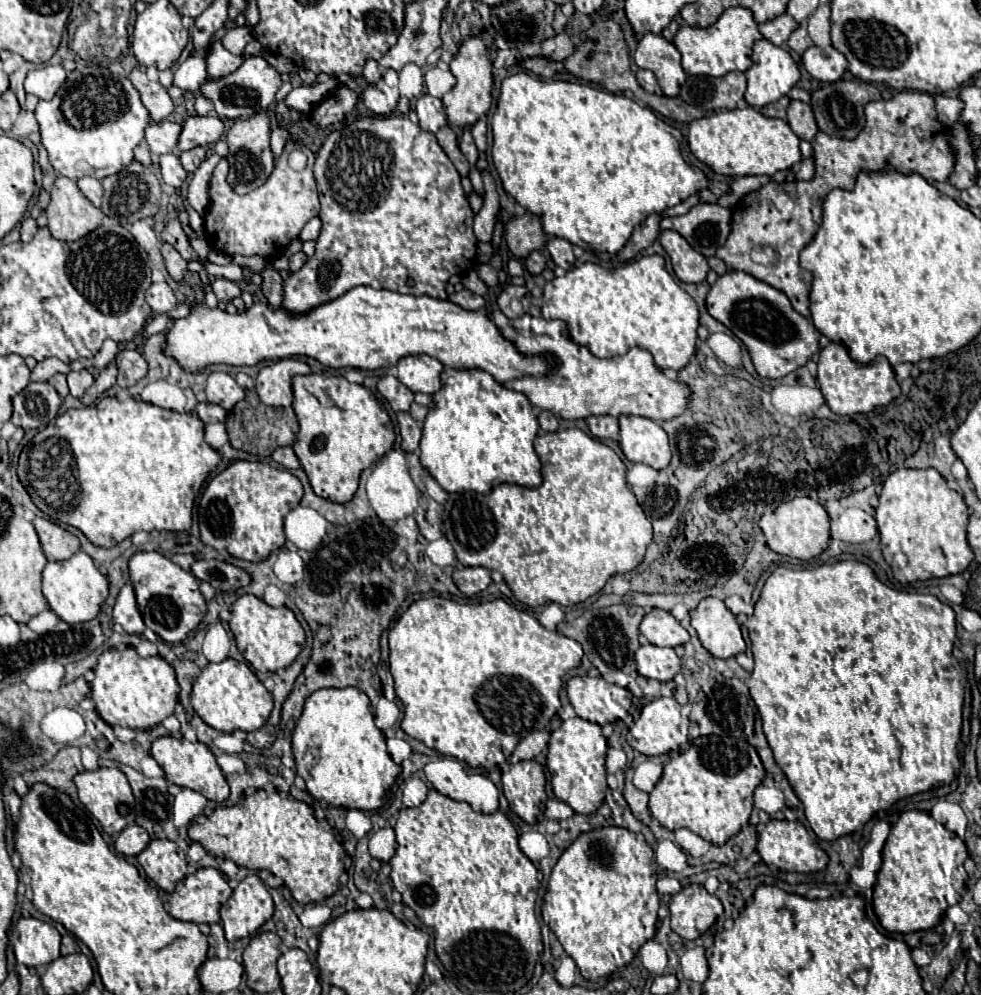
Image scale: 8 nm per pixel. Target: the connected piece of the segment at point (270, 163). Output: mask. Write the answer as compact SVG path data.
M273 105L253 117L247 119L237 119L233 123L233 127L227 131L227 145L229 145L229 183L235 189L237 195L245 195L249 191L253 191L255 187L263 185L273 167L275 167L275 155L271 151L269 145L269 137L271 137L271 113L273 113Z

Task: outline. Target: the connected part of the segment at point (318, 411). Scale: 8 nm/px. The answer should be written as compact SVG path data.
M295 375L291 387L293 409L299 419L299 433L293 451L299 457L313 491L333 503L351 501L361 471L393 449L395 429L389 413L367 387L349 383L341 375Z

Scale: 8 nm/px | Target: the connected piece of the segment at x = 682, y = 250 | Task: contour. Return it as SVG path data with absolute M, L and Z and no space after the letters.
M661 231L663 237L659 235L659 243L663 239L663 249L671 257L671 265L679 281L683 283L701 283L707 277L709 265L707 259L697 253L677 231Z

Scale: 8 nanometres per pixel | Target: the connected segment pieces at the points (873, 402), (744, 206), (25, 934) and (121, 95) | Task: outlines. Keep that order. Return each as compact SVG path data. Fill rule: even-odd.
M831 343L825 349L821 349L817 365L819 365L819 373L817 373L819 389L821 389L827 405L831 407L831 411L837 415L869 413L875 407L883 407L883 405L891 403L901 393L893 367L883 355L879 355L869 365L859 365L849 357L849 353L845 351L843 345Z
M903 91L895 93L893 99L873 101L865 107L867 125L857 135L857 139L835 139L825 133L817 133L811 141L815 151L815 175L809 181L797 183L767 183L761 189L745 195L737 209L733 211L731 233L727 243L717 251L717 257L727 265L727 271L743 271L771 287L783 291L795 311L811 319L809 313L809 293L813 275L799 265L801 249L813 239L821 225L821 205L831 189L843 187L841 183L851 183L847 189L855 187L857 173L891 169L903 175L917 173L927 181L947 181L953 171L955 153L949 147L949 129L937 121L935 101L929 93ZM763 249L765 255L761 263L753 259L753 251Z
M19 919L11 933L11 945L15 949L17 963L27 967L43 967L59 959L61 935L57 929L39 919Z
M97 67L93 73L71 71L51 101L39 101L35 117L53 169L69 179L85 175L103 179L119 173L133 161L133 149L153 123L133 83L123 75L113 75L109 67Z

